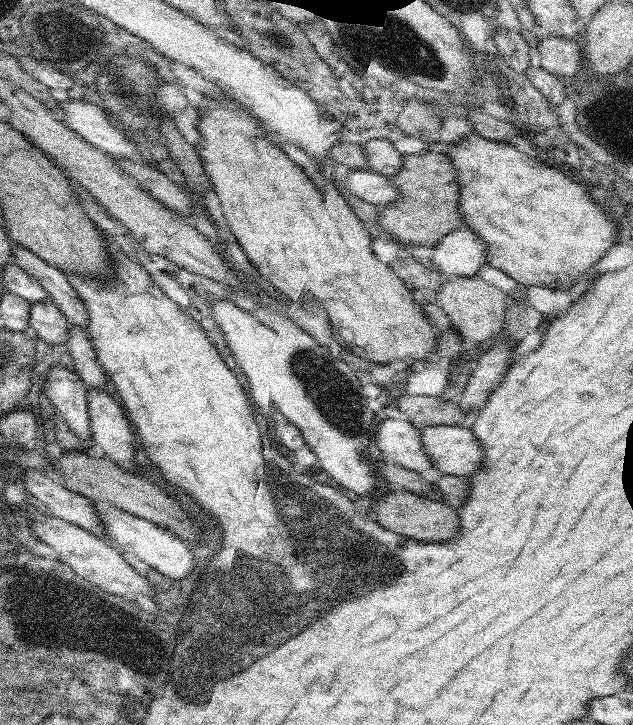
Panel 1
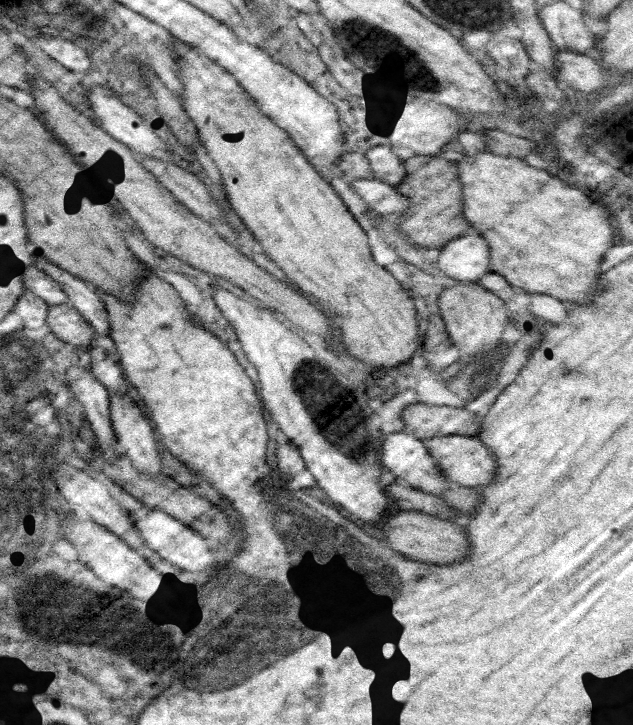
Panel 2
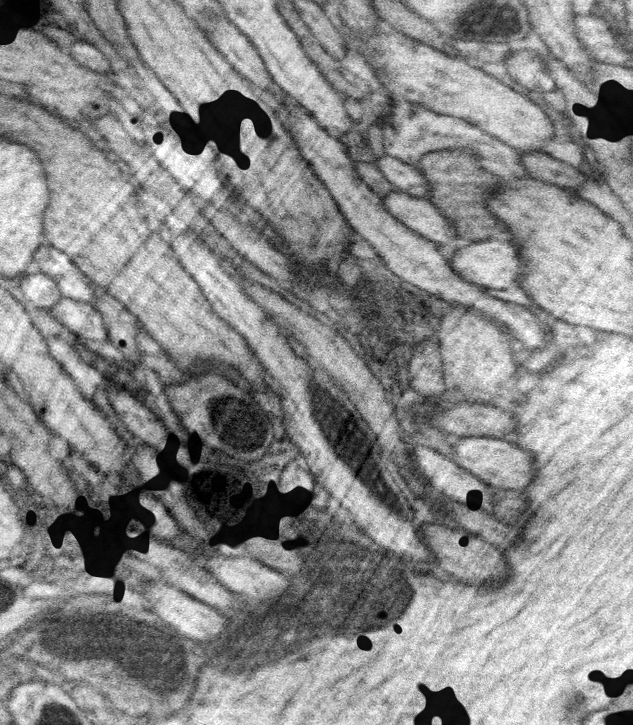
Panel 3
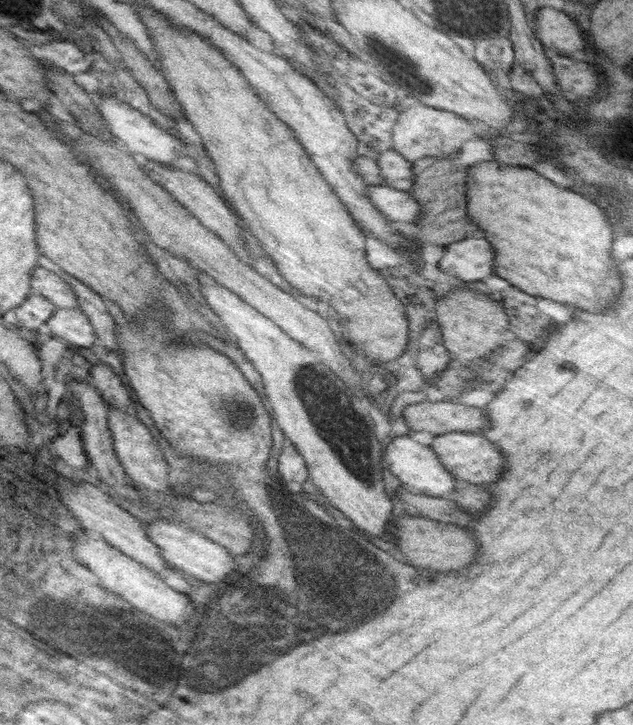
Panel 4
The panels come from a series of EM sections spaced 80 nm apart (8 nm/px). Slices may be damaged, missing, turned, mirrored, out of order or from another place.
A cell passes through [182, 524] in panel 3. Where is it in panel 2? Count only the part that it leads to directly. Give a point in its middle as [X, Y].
[134, 436]

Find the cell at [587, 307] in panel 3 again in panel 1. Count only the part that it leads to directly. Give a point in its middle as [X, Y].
[539, 227]

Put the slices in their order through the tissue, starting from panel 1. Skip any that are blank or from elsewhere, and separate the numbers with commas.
1, 2, 4, 3

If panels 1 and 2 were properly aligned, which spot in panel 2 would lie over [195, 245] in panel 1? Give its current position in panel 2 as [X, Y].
[208, 242]

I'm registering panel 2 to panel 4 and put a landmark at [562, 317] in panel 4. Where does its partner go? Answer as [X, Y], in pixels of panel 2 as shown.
[563, 321]

